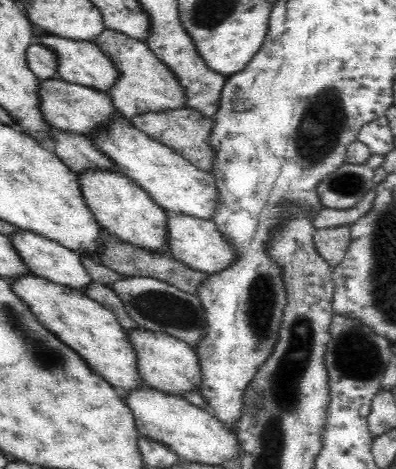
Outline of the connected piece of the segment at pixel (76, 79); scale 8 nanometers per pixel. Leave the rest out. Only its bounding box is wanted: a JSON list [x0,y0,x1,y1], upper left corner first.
[34,33,119,92]

